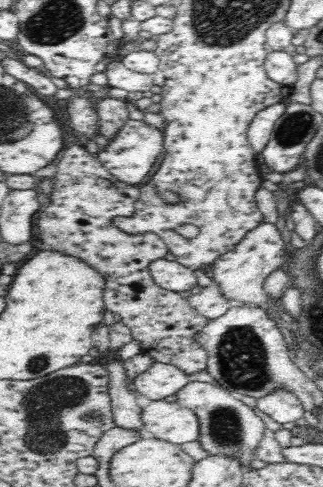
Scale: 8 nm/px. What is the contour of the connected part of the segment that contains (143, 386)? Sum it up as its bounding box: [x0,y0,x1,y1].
[131,361,189,401]

